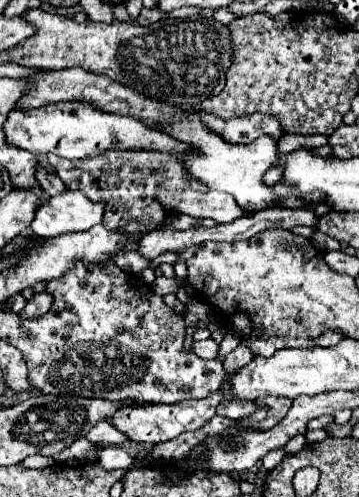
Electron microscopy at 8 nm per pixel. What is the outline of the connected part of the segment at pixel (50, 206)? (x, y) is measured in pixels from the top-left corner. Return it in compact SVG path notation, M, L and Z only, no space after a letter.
M63 192L43 202L31 228L37 236L55 238L67 232L85 232L103 220L103 206L91 202L83 192Z

